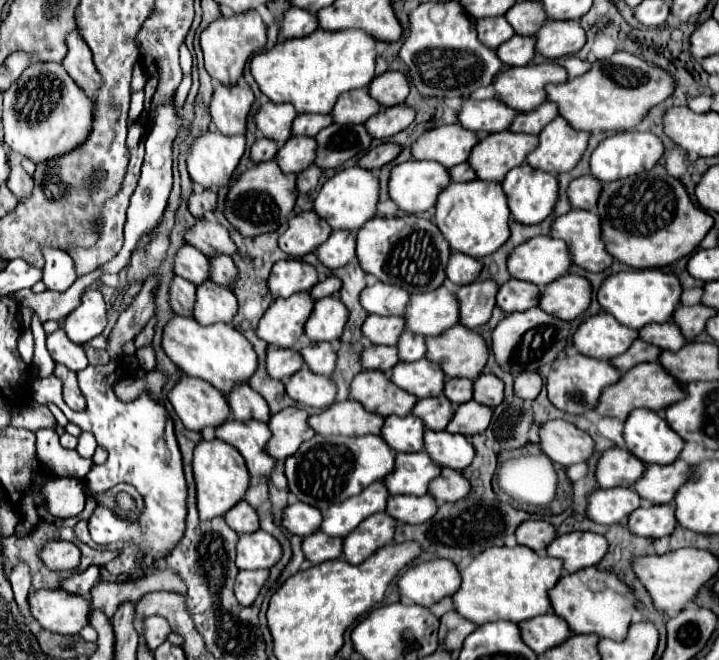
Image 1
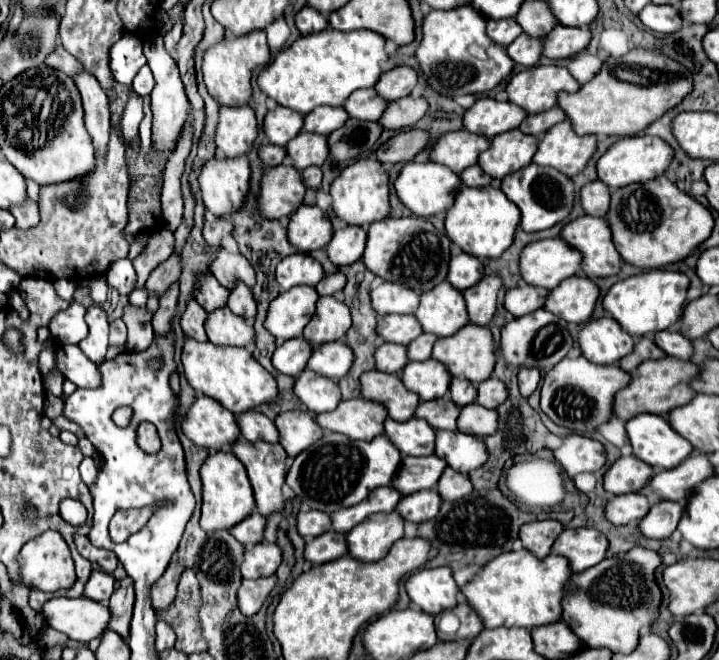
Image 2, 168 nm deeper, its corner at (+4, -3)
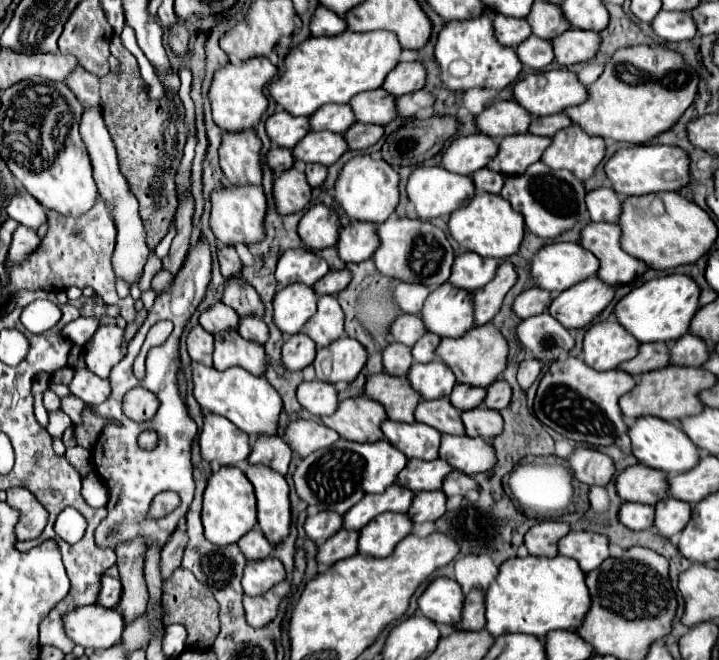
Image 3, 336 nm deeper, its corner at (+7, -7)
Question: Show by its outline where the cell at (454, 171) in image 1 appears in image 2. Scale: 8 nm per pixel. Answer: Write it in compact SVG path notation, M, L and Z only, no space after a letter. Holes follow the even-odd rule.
M477 164L471 166L471 168L467 168L467 170L461 172L459 176L461 176L461 180L463 180L465 186L489 186L489 184L493 182L493 178L487 176Z

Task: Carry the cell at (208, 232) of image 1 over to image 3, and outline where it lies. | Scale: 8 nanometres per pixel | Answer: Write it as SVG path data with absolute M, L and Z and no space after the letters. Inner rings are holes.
M232 276L226 280L222 302L234 308L238 316L246 316L246 314L262 316L264 314L264 306L260 302L258 292L254 290L252 284L240 280L240 276Z

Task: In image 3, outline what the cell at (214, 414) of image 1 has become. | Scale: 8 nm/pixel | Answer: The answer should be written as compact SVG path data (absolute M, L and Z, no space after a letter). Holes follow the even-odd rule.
M212 412L204 414L204 426L198 436L198 444L204 460L216 460L222 466L234 466L246 460L250 454L250 442L246 432L234 428L230 420L214 416Z

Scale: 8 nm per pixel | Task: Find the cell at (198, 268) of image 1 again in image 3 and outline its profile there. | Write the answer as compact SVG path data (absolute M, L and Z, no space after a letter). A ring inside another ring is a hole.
M216 302L212 304L208 310L204 310L200 314L200 324L204 330L208 330L210 334L218 334L222 330L236 330L238 326L238 314L230 308L226 308L226 304Z

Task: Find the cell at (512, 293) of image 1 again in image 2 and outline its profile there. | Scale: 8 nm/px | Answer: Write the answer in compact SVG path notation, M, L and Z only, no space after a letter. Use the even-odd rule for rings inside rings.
M519 284L517 288L511 288L505 294L503 306L513 316L525 316L525 314L531 314L531 312L543 308L547 294L549 294L549 290L545 290L545 288L529 286L529 284Z

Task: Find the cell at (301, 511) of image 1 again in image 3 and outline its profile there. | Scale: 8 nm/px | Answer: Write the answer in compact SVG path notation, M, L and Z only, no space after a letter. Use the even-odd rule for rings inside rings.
M318 512L316 516L308 516L304 522L306 536L314 542L320 542L322 538L328 540L342 528L342 516L336 512Z

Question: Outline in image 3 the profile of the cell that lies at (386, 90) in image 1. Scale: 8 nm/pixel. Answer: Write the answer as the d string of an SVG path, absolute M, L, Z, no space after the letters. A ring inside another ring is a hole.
M402 62L390 76L386 76L382 88L392 96L404 96L414 90L420 90L426 82L426 68L420 62Z

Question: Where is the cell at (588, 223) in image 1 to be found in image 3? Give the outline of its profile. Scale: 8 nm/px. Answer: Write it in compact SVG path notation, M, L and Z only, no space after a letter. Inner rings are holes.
M590 222L580 232L580 244L600 260L600 268L596 276L604 280L604 284L610 284L610 286L628 284L646 270L646 264L642 264L640 260L634 260L620 248L618 224Z

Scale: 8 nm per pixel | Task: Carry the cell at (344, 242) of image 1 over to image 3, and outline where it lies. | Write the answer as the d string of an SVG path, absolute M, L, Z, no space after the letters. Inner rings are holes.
M352 222L350 226L340 230L340 238L336 244L338 256L342 262L362 262L368 260L378 248L376 228L366 222Z

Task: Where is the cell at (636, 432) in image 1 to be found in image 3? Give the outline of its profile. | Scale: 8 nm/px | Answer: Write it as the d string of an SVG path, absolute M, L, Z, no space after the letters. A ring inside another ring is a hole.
M656 416L636 418L634 424L628 428L628 436L632 440L632 454L638 458L640 464L662 470L666 474L680 474L698 464L698 448L694 446L694 442L682 432L680 426L670 424L662 418Z

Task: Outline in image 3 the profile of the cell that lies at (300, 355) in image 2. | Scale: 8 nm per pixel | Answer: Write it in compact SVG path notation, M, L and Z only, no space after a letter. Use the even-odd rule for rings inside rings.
M302 332L286 338L286 342L282 346L282 366L286 370L292 370L292 372L310 366L314 356L316 356L314 342L306 334L302 334Z

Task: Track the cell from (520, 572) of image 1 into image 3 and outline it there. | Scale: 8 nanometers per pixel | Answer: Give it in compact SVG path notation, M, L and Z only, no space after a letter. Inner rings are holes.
M566 556L556 558L510 558L500 566L500 574L494 578L494 582L486 588L484 594L484 606L486 606L486 630L496 638L500 634L508 632L524 632L532 636L546 636L550 630L574 630L582 624L584 614L590 608L590 596L588 588L584 584L584 572L578 568L578 562Z

